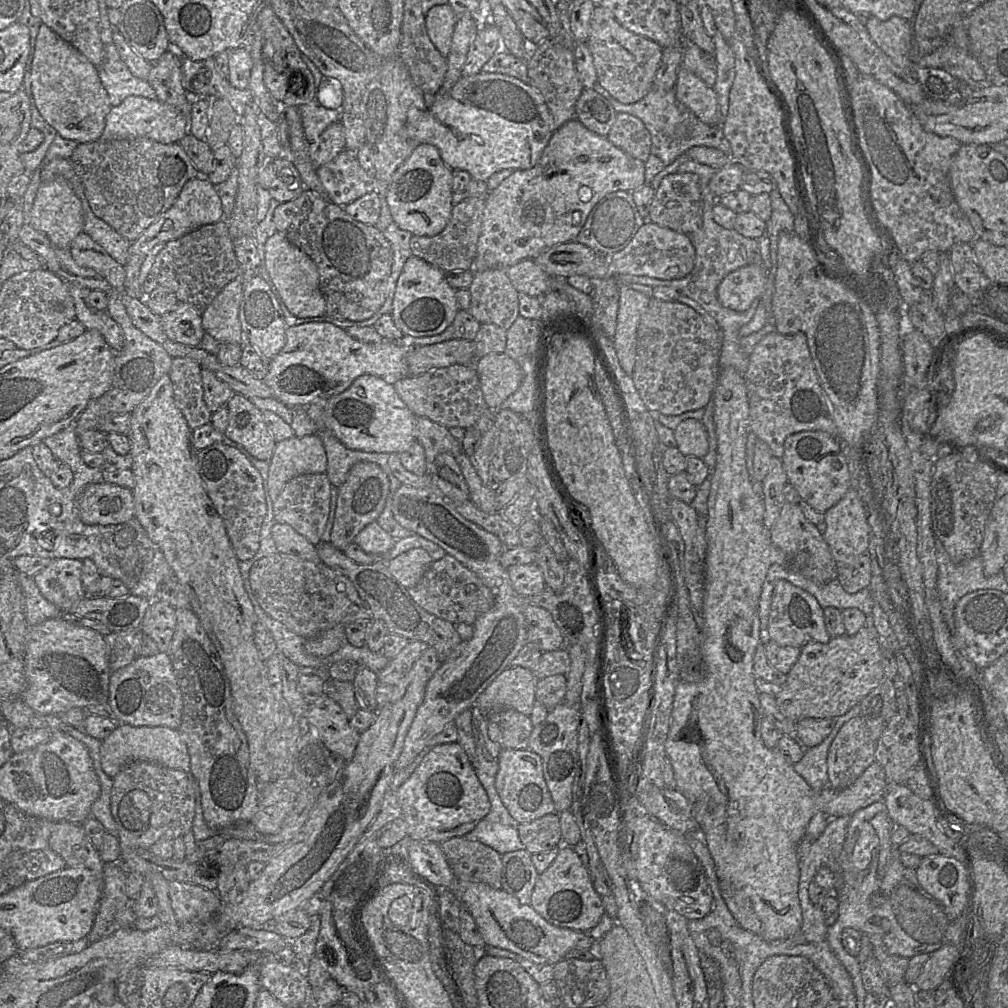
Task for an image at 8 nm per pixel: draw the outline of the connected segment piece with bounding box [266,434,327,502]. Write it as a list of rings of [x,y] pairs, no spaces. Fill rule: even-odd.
[[[321,435],[293,436],[277,442],[270,459],[266,497],[273,502],[294,477],[324,473],[326,468],[327,455]]]

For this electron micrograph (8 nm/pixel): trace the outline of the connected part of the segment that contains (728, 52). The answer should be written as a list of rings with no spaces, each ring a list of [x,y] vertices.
[[[720,31],[712,39],[715,44],[715,53],[713,56],[717,71],[717,78],[713,89],[716,93],[721,120],[723,122],[729,106],[729,93],[735,79],[735,55]]]

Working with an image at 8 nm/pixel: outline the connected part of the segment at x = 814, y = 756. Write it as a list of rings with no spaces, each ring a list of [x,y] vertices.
[[[858,703],[844,715],[838,717],[831,733],[819,745],[806,749],[801,761],[794,765],[795,771],[804,778],[812,789],[821,790],[829,787],[827,759],[830,746],[841,727],[860,714],[861,705]]]

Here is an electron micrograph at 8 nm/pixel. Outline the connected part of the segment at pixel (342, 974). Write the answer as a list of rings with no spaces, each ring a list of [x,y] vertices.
[[[388,791],[383,799],[380,811],[363,834],[351,853],[340,864],[334,874],[326,881],[320,892],[326,899],[321,910],[320,931],[315,945],[316,954],[328,962],[328,972],[335,982],[346,991],[359,996],[360,1001],[372,1004],[376,1001],[373,987],[380,982],[387,984],[384,972],[373,957],[362,946],[355,935],[354,908],[361,893],[370,885],[376,874],[384,851],[379,845],[380,831],[388,823],[402,818],[402,809],[397,800],[397,791]]]

